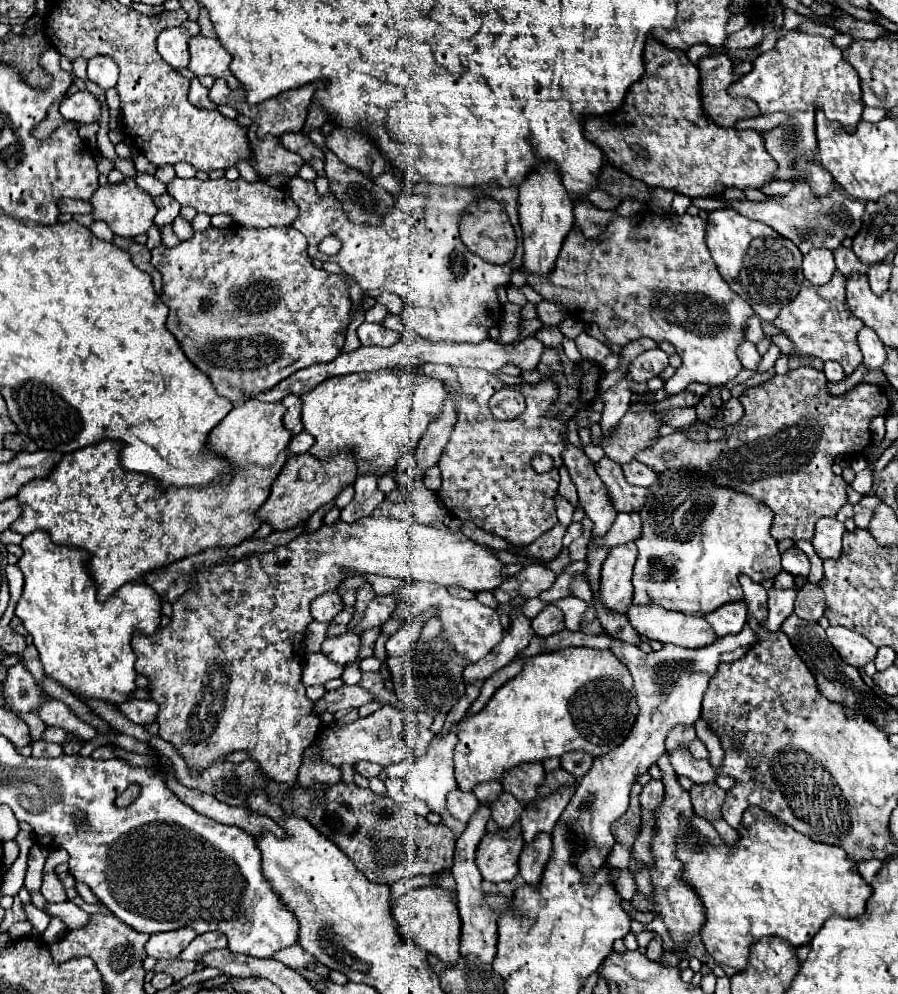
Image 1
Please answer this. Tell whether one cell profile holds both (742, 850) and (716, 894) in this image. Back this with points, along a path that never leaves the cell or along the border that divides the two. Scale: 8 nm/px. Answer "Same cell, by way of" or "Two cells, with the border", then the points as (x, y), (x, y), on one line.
Same cell, by way of (728, 874)

